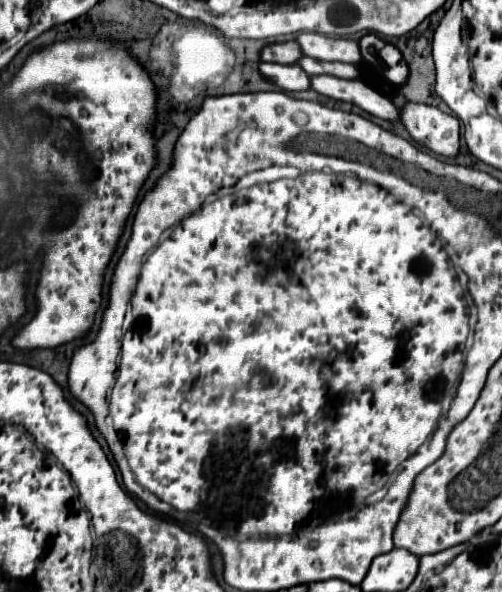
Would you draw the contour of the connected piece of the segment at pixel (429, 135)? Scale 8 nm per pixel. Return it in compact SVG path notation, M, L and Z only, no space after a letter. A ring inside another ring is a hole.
M407 104L401 122L415 142L447 158L459 154L459 120L427 104Z

